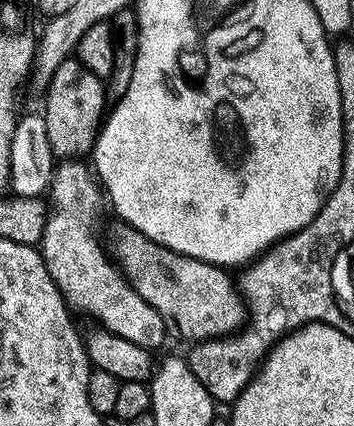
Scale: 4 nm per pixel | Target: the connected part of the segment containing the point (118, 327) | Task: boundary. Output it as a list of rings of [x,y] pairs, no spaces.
[[[64,160],[55,167],[50,187],[50,199],[52,198],[53,206],[51,209],[54,213],[49,215],[48,223],[44,226],[42,239],[42,253],[46,268],[50,272],[54,284],[60,290],[60,295],[77,315],[79,315],[78,313],[89,314],[96,321],[96,324],[99,324],[103,329],[139,346],[145,348],[160,346],[164,342],[164,336],[166,337],[164,317],[154,308],[150,308],[150,304],[146,304],[146,300],[142,300],[132,291],[128,279],[113,265],[110,261],[109,251],[105,247],[105,251],[100,247],[100,242],[96,239],[95,232],[92,231],[92,222],[99,220],[100,209],[106,206],[106,202],[102,197],[101,187],[98,185],[93,171],[89,167],[87,170],[83,166],[84,164],[80,160]]]

